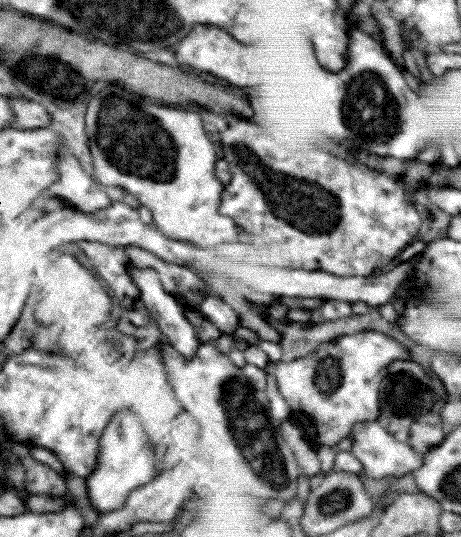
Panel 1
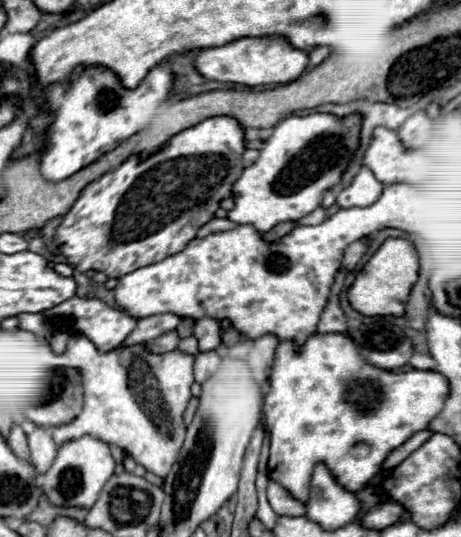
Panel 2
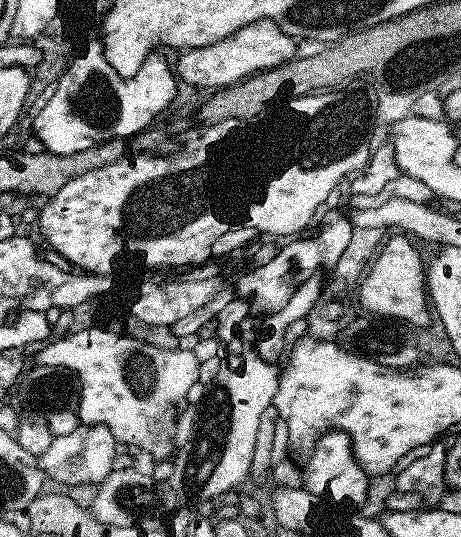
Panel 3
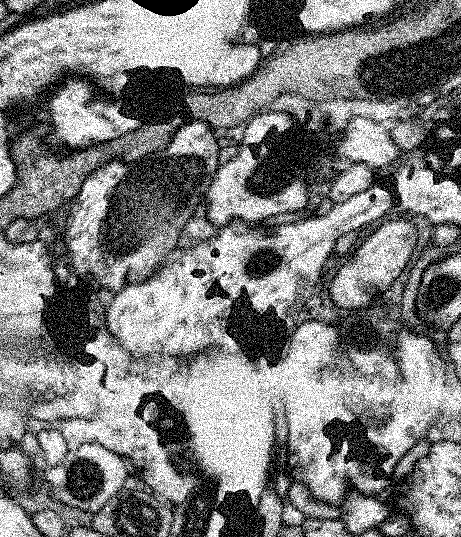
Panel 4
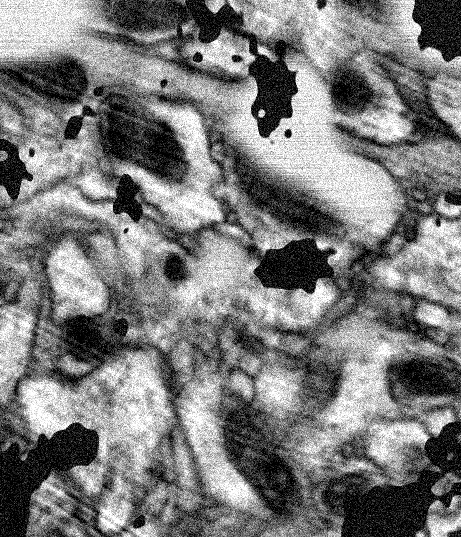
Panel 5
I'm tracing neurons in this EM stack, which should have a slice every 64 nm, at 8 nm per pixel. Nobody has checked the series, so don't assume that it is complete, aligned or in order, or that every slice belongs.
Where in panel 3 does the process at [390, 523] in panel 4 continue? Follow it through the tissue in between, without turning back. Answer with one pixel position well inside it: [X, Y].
[398, 501]

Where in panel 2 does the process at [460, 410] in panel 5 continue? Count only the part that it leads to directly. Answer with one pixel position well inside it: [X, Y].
[18, 443]

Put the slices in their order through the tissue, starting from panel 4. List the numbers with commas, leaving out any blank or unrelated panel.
4, 2, 5, 3, 1

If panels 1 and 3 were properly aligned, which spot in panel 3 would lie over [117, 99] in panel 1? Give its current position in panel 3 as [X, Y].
[356, 85]

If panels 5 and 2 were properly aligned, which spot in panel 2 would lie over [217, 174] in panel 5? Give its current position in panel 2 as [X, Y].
[246, 178]

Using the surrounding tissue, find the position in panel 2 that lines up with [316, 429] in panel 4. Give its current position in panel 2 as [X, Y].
[295, 434]

